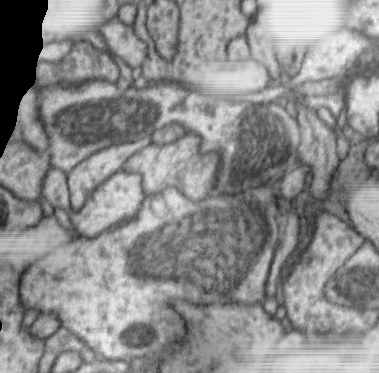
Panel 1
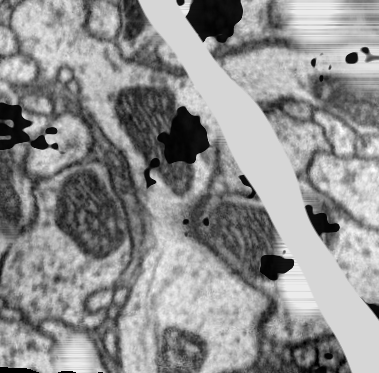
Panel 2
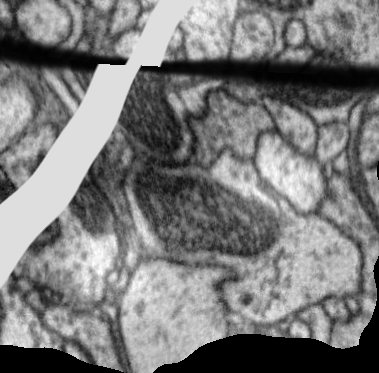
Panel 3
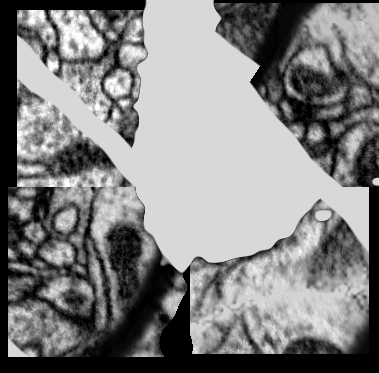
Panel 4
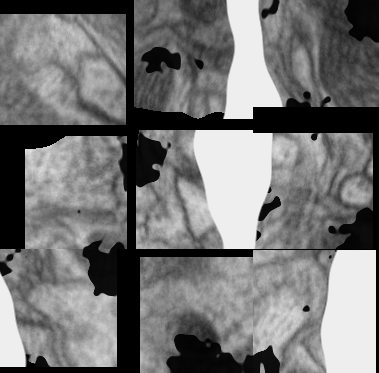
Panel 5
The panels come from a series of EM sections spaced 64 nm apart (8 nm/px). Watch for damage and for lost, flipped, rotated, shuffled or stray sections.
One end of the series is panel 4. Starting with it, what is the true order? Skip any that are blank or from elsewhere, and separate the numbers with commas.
4, 5, 1, 3, 2

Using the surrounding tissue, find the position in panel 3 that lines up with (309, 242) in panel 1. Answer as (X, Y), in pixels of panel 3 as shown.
(87, 189)

